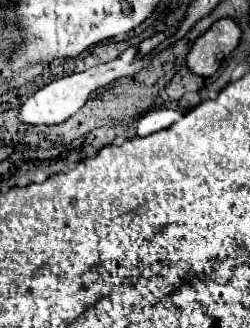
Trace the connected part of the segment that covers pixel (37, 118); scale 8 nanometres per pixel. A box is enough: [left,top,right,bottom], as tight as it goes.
[20,34,168,126]

